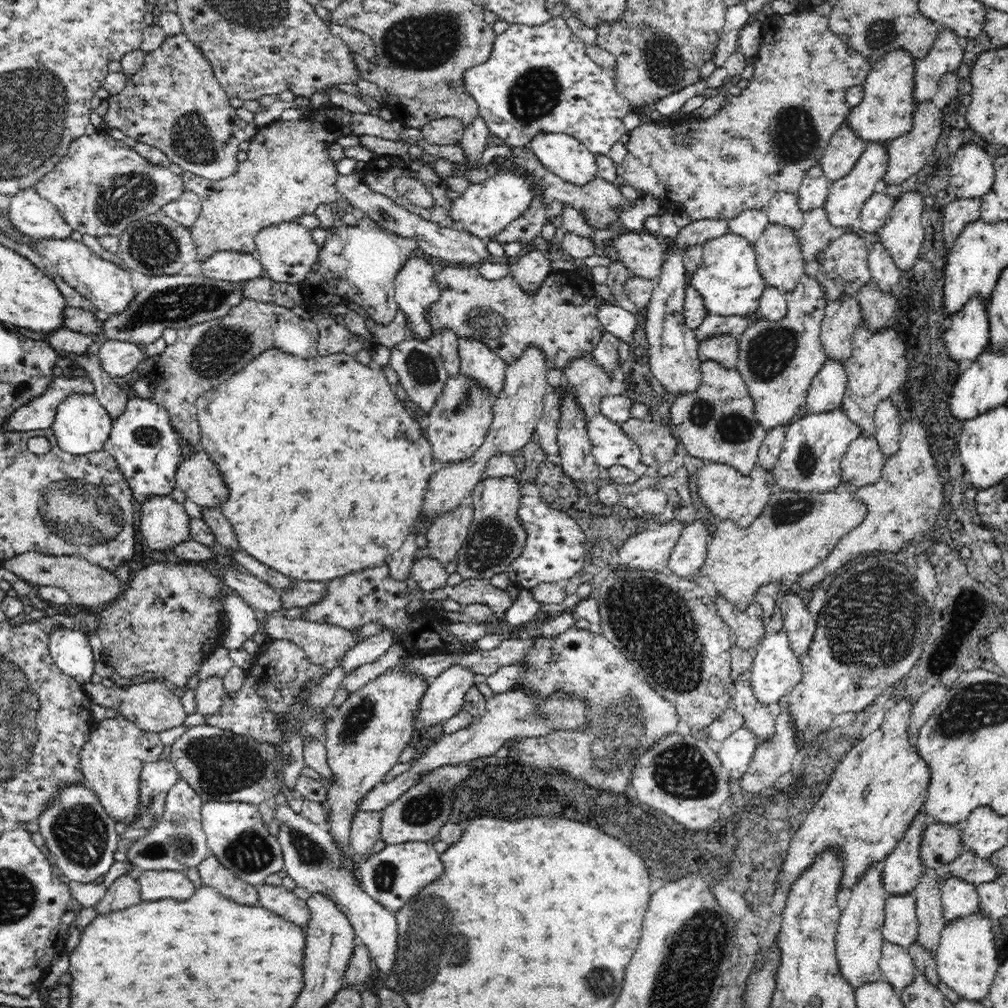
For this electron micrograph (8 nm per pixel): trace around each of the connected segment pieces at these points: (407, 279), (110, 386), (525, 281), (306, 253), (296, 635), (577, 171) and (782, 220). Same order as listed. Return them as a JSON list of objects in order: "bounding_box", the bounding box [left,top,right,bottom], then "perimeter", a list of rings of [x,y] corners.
[{"bounding_box":[395,257,440,341],"perimeter":[[[413,257],[401,266],[395,278],[395,301],[406,315],[407,327],[418,333],[420,341],[434,335],[425,320],[425,310],[440,295],[434,274],[432,264],[421,257]]]},{"bounding_box":[77,353,132,420],"perimeter":[[[82,353],[77,358],[79,366],[86,371],[86,374],[93,382],[95,388],[93,394],[111,415],[112,420],[122,415],[126,403],[132,395],[128,386],[119,387],[112,379],[113,376],[102,370],[98,355]]]},{"bounding_box":[510,250,553,293],"perimeter":[[[532,250],[512,261],[510,274],[520,283],[526,293],[537,293],[540,285],[553,270],[551,262],[539,250]]]},{"bounding_box":[255,220,320,283],"perimeter":[[[297,220],[259,230],[255,236],[255,245],[265,274],[276,282],[301,283],[310,272],[313,272],[313,267],[319,260],[320,247],[314,241],[310,230],[297,223]]]},{"bounding_box":[263,612,358,670],"perimeter":[[[280,612],[267,613],[263,622],[263,632],[272,639],[284,639],[296,643],[304,649],[304,652],[311,659],[312,663],[320,664],[327,670],[332,670],[336,666],[339,666],[340,659],[345,655],[345,652],[350,650],[358,642],[354,639],[358,628],[355,630],[346,630],[336,625],[310,622],[303,618],[290,619],[284,617]]]},{"bounding_box":[528,133,597,186],"perimeter":[[[540,133],[528,146],[550,172],[584,186],[597,176],[596,155],[573,136]]]},{"bounding_box":[763,193,805,231],"perimeter":[[[776,193],[763,208],[769,224],[784,225],[784,228],[797,231],[805,221],[805,212],[797,204],[797,193]]]}]

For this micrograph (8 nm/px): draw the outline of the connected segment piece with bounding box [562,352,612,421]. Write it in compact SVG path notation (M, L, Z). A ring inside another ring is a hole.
M591 352L572 358L572 362L564 368L562 381L574 387L579 406L586 411L588 421L600 413L600 401L608 395L608 388L612 386L610 374L596 364Z

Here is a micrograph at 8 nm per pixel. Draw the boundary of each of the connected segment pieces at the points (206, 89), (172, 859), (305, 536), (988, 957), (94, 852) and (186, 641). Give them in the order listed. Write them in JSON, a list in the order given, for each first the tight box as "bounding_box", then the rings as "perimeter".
[{"bounding_box":[102,32,257,180],"perimeter":[[[184,32],[177,35],[167,36],[157,50],[150,51],[143,67],[127,77],[123,90],[109,97],[108,112],[102,116],[102,121],[108,128],[121,130],[136,142],[161,150],[172,163],[178,164],[183,170],[208,180],[228,178],[238,168],[238,145],[246,140],[251,141],[257,129],[239,118],[228,101],[228,94],[216,80],[212,65],[208,64],[201,50],[185,37]]]},{"bounding_box":[126,779,210,876],"perimeter":[[[178,779],[169,790],[164,804],[164,814],[147,834],[138,838],[126,853],[127,860],[134,865],[134,870],[127,874],[135,876],[145,870],[173,870],[186,872],[188,868],[200,866],[210,854],[204,829],[201,828],[200,808],[203,800],[196,794],[194,787],[186,779]]]},{"bounding_box":[196,348,438,582],"perimeter":[[[268,348],[228,380],[202,391],[196,408],[202,448],[218,464],[217,468],[228,488],[228,500],[219,508],[234,528],[242,550],[262,564],[296,581],[327,582],[384,565],[386,556],[396,552],[415,530],[415,523],[424,508],[429,482],[438,467],[433,458],[431,443],[422,435],[422,425],[412,418],[412,412],[396,397],[382,369],[372,369],[344,353],[328,356],[317,354],[314,358],[304,359],[277,348]]]},{"bounding_box":[934,911,999,1001],"perimeter":[[[977,911],[955,922],[946,922],[934,954],[937,972],[944,984],[955,990],[963,1000],[985,1001],[999,968],[992,924],[988,916]]]},{"bounding_box":[36,784,120,882],"perimeter":[[[84,784],[62,788],[58,794],[58,802],[44,810],[44,814],[36,820],[38,832],[42,834],[45,845],[49,848],[50,858],[59,874],[67,876],[74,882],[94,882],[96,878],[106,874],[115,862],[114,853],[120,845],[119,836],[114,825],[116,822],[108,816],[96,793]]]},{"bounding_box":[97,562,224,688],"perimeter":[[[160,562],[138,570],[130,580],[130,588],[124,590],[124,594],[100,614],[97,636],[101,640],[102,662],[114,668],[116,679],[120,682],[154,678],[174,683],[177,688],[184,688],[190,676],[199,671],[204,658],[222,646],[219,636],[219,626],[224,614],[221,598],[220,579],[208,566],[194,562]]]}]

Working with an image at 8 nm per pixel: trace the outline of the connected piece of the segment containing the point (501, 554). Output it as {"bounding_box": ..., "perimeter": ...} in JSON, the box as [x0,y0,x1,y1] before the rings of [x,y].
{"bounding_box":[457,476,528,579],"perimeter":[[[497,476],[483,479],[470,495],[473,522],[468,537],[460,547],[457,572],[463,579],[491,579],[495,574],[506,573],[511,562],[522,553],[528,538],[527,528],[519,512],[522,501],[518,476]]]}

